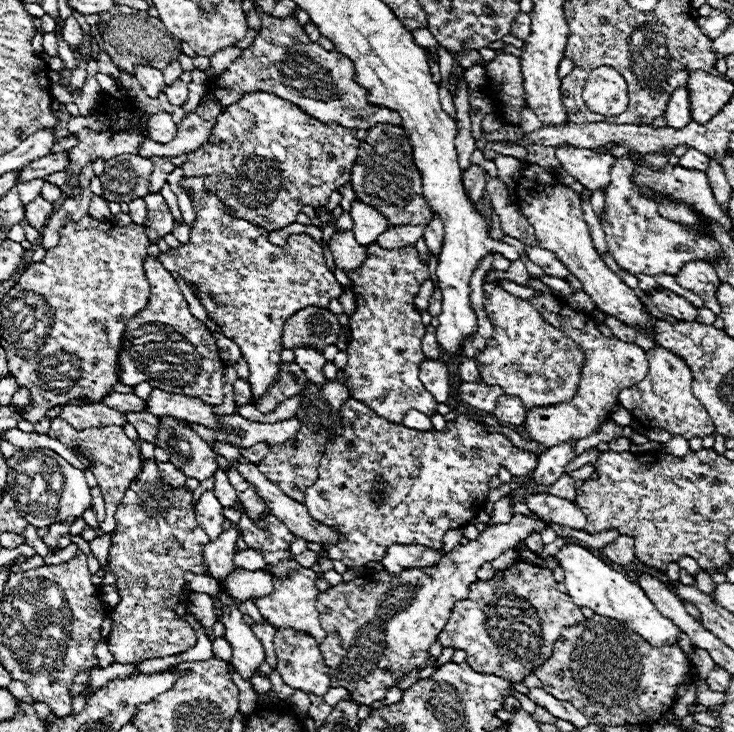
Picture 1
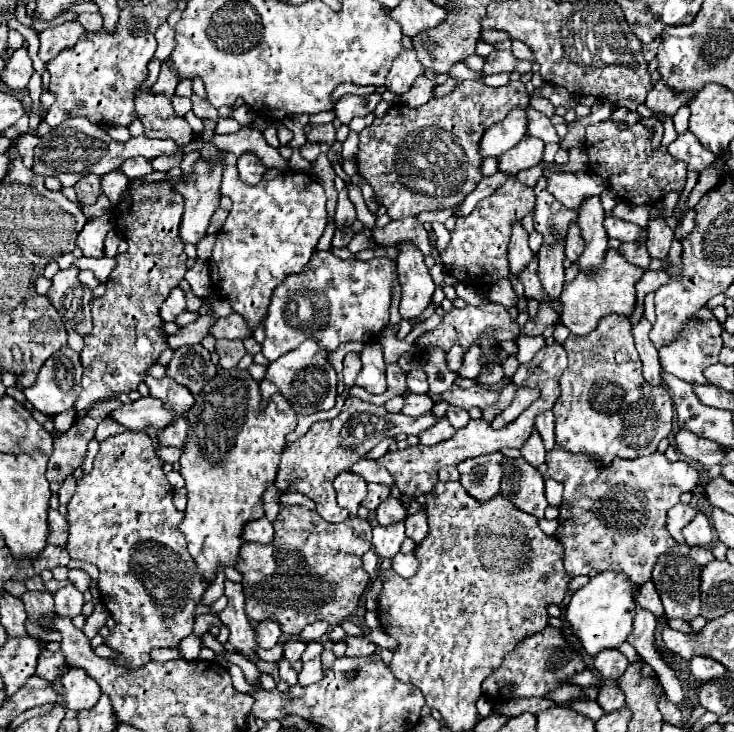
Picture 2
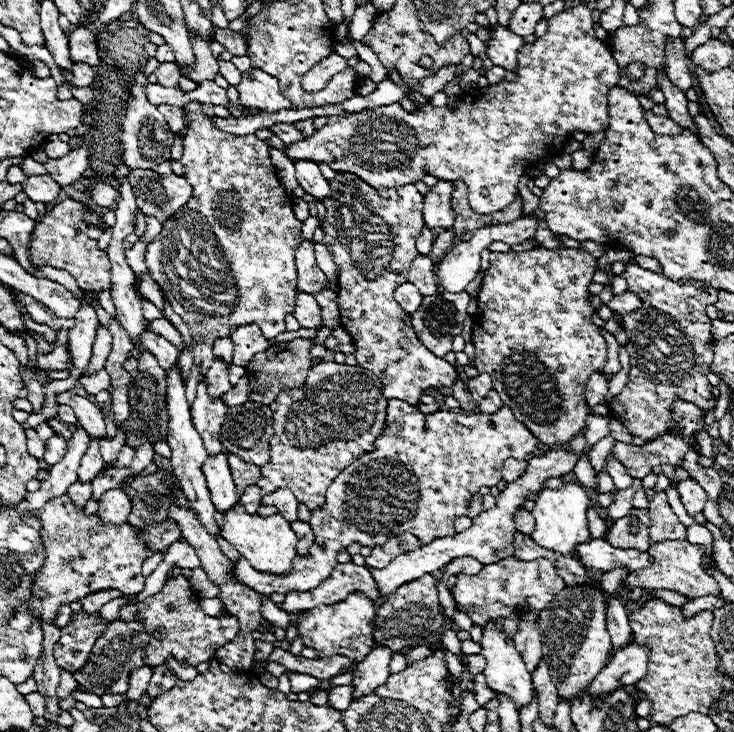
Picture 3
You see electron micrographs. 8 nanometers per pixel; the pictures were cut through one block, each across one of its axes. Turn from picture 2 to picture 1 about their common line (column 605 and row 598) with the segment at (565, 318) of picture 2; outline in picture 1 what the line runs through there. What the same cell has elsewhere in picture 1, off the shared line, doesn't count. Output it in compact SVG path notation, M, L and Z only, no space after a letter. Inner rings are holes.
M284 560L278 566L266 566L272 574L274 574L274 592L270 596L258 598L254 600L258 612L262 614L262 618L272 624L276 630L284 630L284 628L292 628L296 632L308 632L312 634L312 638L320 644L326 636L326 632L320 626L320 612L316 610L316 596L318 596L318 588L316 588L316 580L320 578L314 570L300 566L296 560Z

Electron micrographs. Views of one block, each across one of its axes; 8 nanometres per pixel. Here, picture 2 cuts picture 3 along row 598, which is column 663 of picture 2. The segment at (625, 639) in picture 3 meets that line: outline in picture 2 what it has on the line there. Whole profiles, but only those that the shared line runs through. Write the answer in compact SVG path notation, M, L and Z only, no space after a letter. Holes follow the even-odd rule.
M648 580L648 584L644 584L640 588L640 596L638 596L638 604L646 610L650 610L656 618L664 618L664 610L662 610L662 604L660 604L660 596L652 584L652 580Z

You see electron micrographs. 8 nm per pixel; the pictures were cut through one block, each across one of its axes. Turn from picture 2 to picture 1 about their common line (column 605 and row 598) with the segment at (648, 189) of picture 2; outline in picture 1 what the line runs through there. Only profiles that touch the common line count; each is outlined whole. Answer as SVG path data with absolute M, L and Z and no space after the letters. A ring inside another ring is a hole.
M144 460L140 476L126 490L118 510L116 510L116 532L112 534L112 546L108 554L108 570L116 576L116 588L120 592L118 606L110 612L112 632L108 636L108 648L116 662L142 662L148 658L166 658L182 654L196 644L196 632L190 624L176 616L176 604L180 602L182 586L186 584L184 572L192 570L196 574L206 574L202 564L204 544L208 544L206 532L198 526L194 510L190 508L192 492L184 488L170 490L162 484L158 466L154 460Z

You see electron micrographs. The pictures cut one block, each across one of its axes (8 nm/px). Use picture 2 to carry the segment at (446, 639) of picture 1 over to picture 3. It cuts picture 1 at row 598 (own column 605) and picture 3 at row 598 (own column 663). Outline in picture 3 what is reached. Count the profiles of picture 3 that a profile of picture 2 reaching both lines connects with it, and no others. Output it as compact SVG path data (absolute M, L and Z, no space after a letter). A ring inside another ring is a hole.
M508 556L496 564L486 564L476 576L458 574L458 582L452 588L452 596L462 612L466 612L474 624L484 628L490 620L498 620L502 624L502 630L508 640L514 640L520 624L518 610L528 604L536 616L540 616L540 610L548 606L548 602L554 600L554 596L564 590L564 580L556 574L550 560L540 558L534 562L522 562L514 556Z

